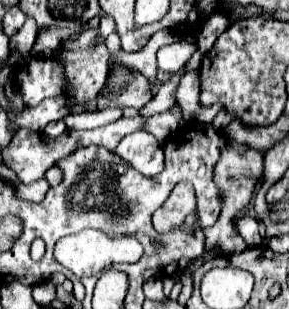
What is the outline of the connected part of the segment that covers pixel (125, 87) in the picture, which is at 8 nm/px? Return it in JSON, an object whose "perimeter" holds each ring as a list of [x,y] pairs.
{"perimeter":[[[111,65],[107,73],[107,83],[97,95],[97,107],[135,107],[141,109],[151,99],[151,89],[147,77],[137,69],[125,69],[121,65]]]}

